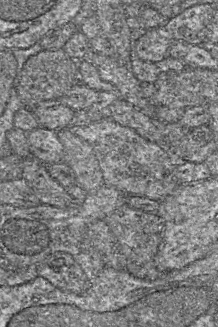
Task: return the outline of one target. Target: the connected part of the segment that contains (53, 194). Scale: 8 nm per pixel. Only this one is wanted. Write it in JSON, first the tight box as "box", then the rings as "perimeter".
{"box":[22,157,67,208],"perimeter":[[[34,157],[22,160],[22,178],[37,195],[41,204],[58,208],[67,208],[65,188],[54,180],[47,171],[47,166]]]}

